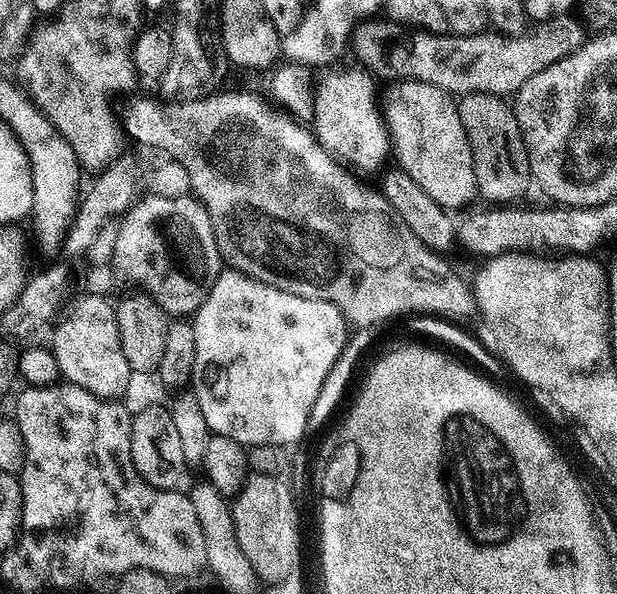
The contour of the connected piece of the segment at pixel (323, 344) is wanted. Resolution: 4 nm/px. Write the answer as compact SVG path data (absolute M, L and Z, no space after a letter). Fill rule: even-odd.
M223 269L220 270L213 289L209 289L209 297L205 297L205 301L199 306L199 310L195 312L193 326L197 337L197 357L193 365L190 386L197 397L197 405L201 405L201 413L205 413L205 421L214 434L233 437L233 441L243 444L248 449L266 443L286 448L287 443L295 443L302 435L306 436L308 434L307 422L309 421L310 410L313 409L314 402L317 401L317 397L321 393L329 369L333 367L349 336L349 324L336 307L329 305L329 301L297 297L293 293L273 289L273 285L265 285L240 271Z

